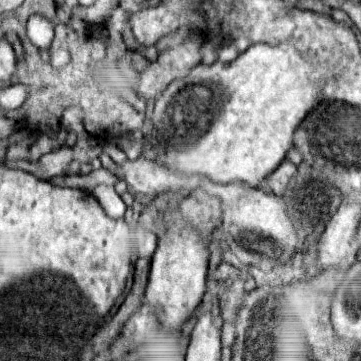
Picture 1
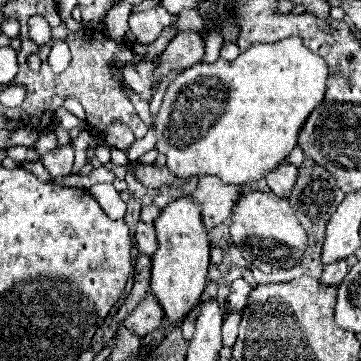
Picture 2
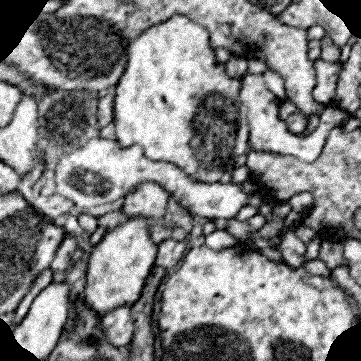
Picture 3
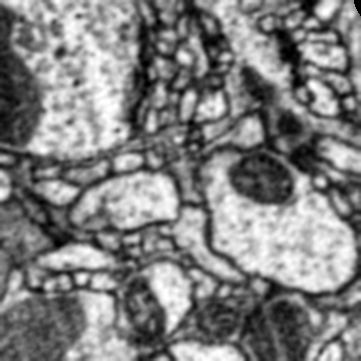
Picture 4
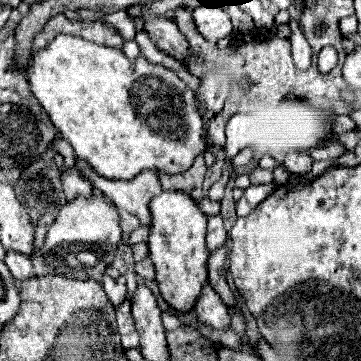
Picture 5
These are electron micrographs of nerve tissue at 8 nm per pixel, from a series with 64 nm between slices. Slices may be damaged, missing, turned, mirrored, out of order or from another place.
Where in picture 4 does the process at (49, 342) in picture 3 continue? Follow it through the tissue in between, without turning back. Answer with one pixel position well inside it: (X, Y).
(77, 255)

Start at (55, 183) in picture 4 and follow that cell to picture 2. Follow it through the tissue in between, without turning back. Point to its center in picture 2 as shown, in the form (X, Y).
(146, 319)

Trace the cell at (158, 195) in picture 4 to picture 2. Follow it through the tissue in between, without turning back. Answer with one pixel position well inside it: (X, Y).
(179, 268)

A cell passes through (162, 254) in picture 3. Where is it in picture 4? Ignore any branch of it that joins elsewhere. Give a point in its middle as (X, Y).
(124, 163)

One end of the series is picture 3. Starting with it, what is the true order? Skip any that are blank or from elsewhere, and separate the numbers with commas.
3, 1, 2, 5, 4

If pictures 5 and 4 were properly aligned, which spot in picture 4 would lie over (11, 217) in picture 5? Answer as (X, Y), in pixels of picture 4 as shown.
(200, 352)

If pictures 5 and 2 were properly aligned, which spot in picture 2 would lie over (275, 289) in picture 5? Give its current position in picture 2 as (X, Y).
(85, 289)

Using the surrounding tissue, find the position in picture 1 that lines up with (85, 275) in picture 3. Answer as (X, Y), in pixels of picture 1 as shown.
(196, 313)

